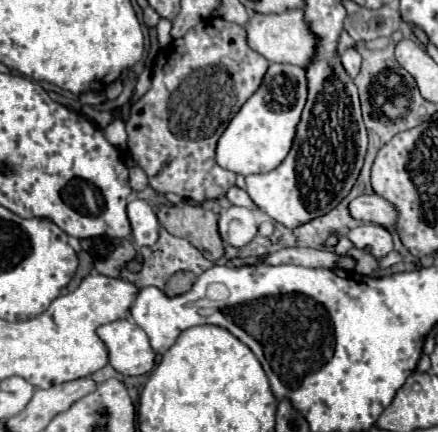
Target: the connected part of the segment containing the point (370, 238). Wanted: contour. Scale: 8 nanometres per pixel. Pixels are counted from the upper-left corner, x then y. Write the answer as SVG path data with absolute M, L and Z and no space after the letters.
M359 225L347 233L351 243L359 249L367 249L373 257L381 259L393 251L391 233L379 225Z

